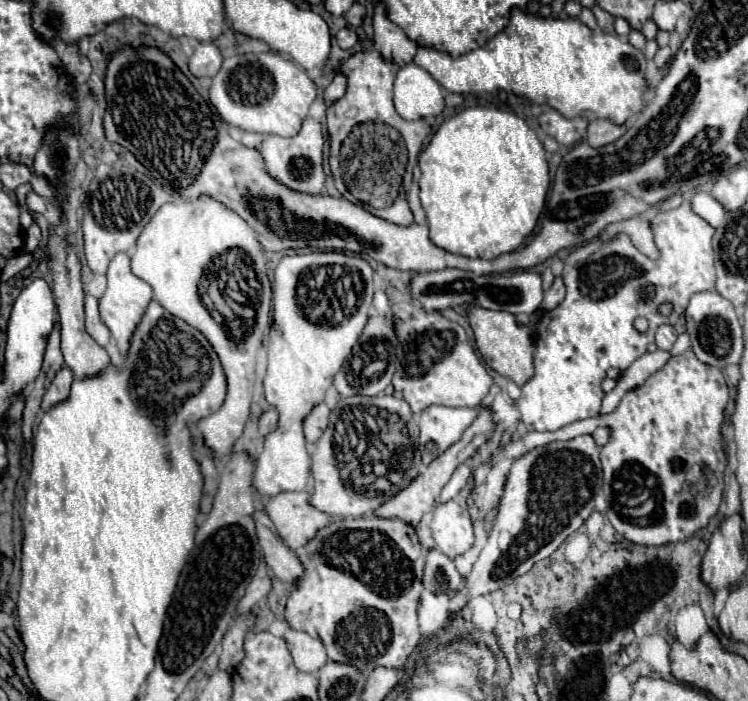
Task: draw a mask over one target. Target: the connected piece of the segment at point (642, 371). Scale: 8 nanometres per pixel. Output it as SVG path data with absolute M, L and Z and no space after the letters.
M659 349L655 353L645 353L643 357L639 357L627 371L619 375L615 389L611 393L605 393L601 407L617 407L627 391L639 387L651 373L659 371L669 361L669 357L671 355L667 351L659 351Z

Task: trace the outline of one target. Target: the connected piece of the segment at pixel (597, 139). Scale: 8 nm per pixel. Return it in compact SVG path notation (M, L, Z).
M595 119L589 123L589 145L599 149L603 145L609 145L611 141L617 141L627 131L625 125L615 125L607 119Z

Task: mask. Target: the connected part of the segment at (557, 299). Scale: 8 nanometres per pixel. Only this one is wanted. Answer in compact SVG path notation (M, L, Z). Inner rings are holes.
M555 277L553 285L545 291L545 299L543 299L543 309L551 311L555 309L555 305L559 305L565 297L565 285L563 285L563 279L561 277Z

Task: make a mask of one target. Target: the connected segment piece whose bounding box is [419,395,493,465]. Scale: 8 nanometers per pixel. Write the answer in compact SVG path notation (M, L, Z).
M487 395L481 405L475 409L453 409L453 407L443 407L443 405L429 405L419 419L419 451L423 457L423 463L429 465L439 453L445 453L459 437L463 431L475 421L479 415L479 409L487 407L491 403L493 395Z

